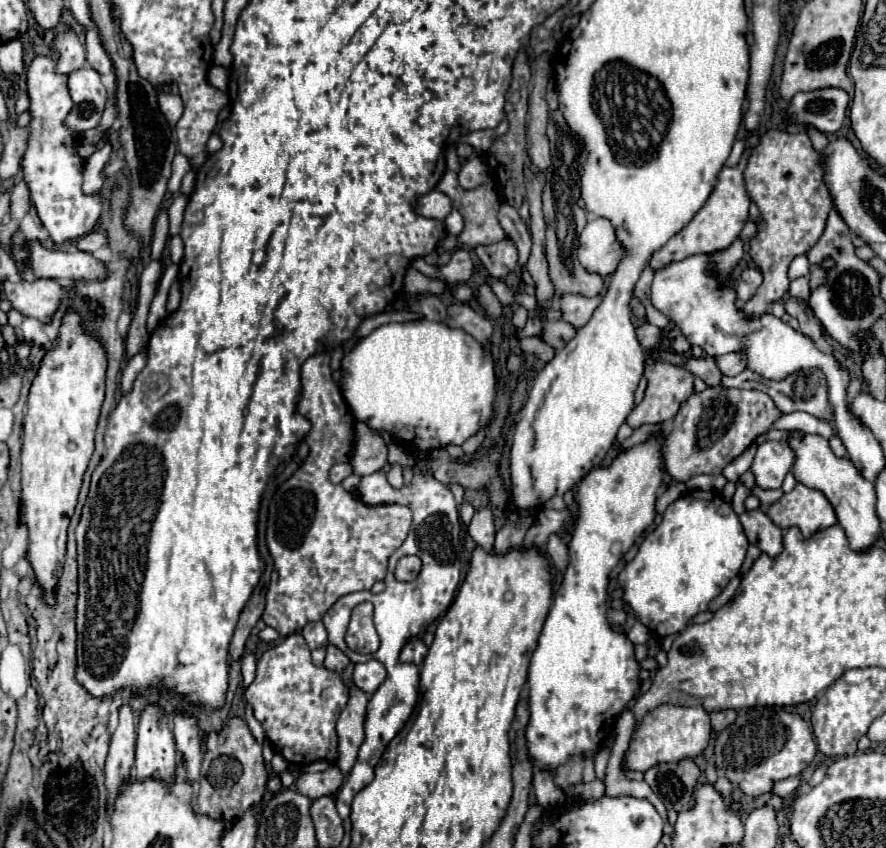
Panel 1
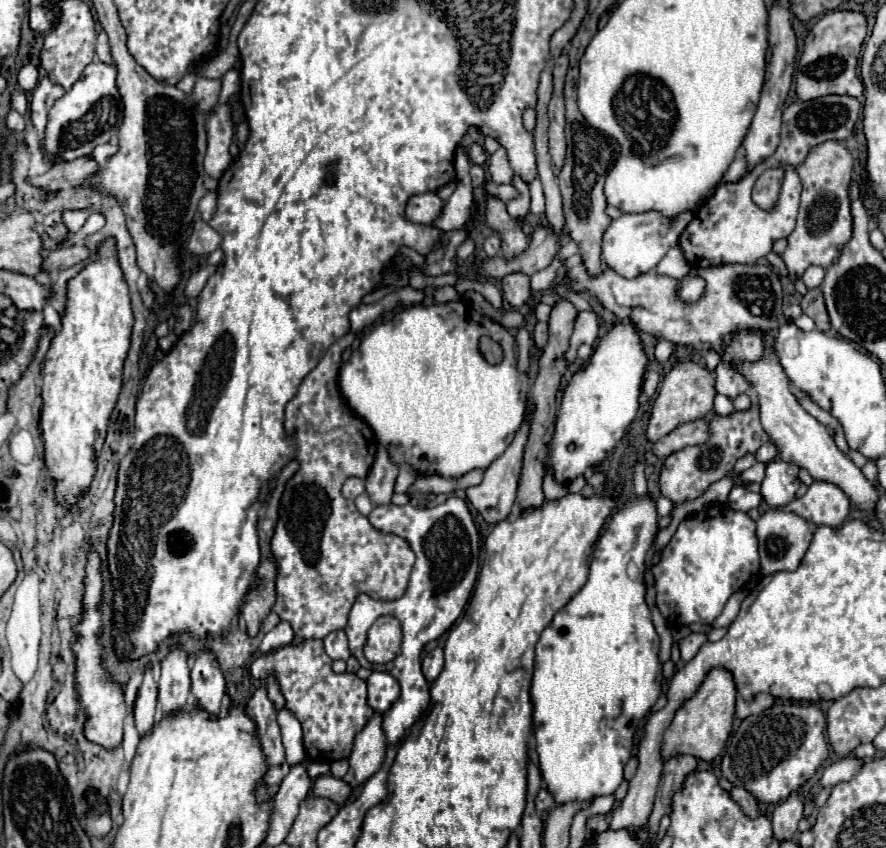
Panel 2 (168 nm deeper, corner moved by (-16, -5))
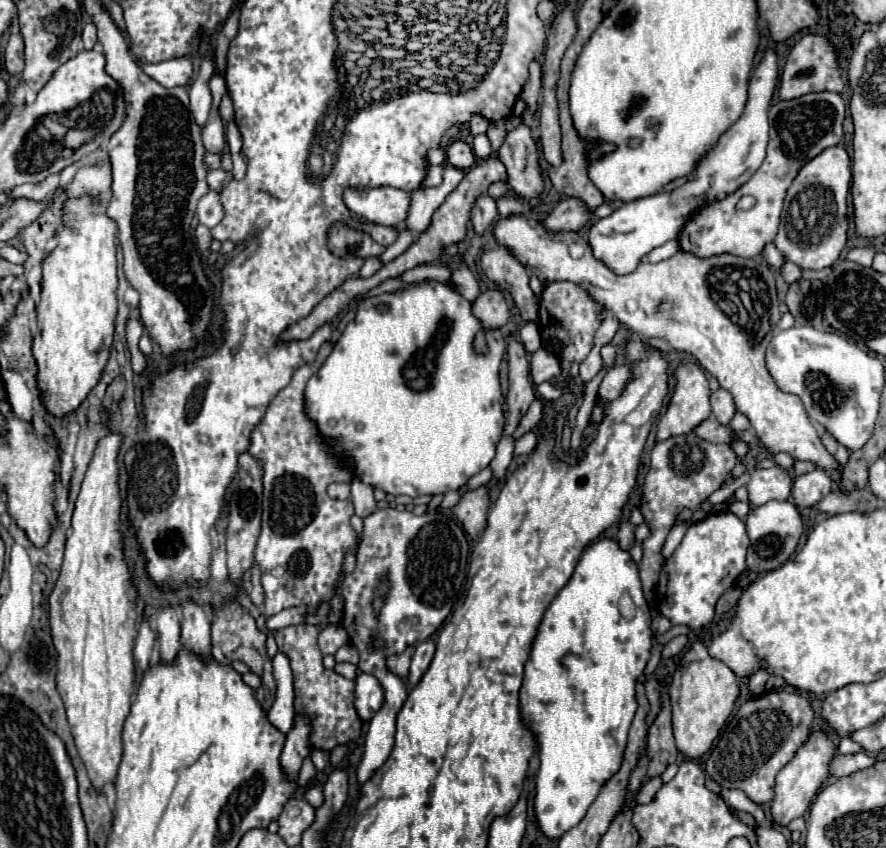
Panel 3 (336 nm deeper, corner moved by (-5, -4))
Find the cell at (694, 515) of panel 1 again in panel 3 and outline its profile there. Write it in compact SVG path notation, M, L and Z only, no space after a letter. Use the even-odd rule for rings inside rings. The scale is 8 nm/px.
M731 511L709 515L701 523L689 525L681 545L665 561L659 573L657 597L659 611L673 625L687 625L693 629L709 627L713 621L713 609L717 599L725 589L737 583L737 577L747 569L745 551L749 547L749 537L745 523Z

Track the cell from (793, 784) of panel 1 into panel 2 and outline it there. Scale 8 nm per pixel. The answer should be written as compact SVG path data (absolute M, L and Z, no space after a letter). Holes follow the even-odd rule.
M848 756L848 758L842 758L840 762L834 762L832 766L828 766L824 772L822 772L822 778L820 778L820 788L826 788L826 786L836 786L838 782L844 782L844 780L850 780L854 774L856 774L856 768L860 768L862 762L854 756Z

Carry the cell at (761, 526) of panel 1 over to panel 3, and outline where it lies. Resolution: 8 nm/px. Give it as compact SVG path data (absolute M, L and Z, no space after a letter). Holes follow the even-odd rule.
M769 501L761 507L755 507L747 515L747 533L749 533L749 549L747 549L747 567L757 573L767 573L781 567L789 555L797 549L799 539L803 535L803 519L795 503L789 501Z

